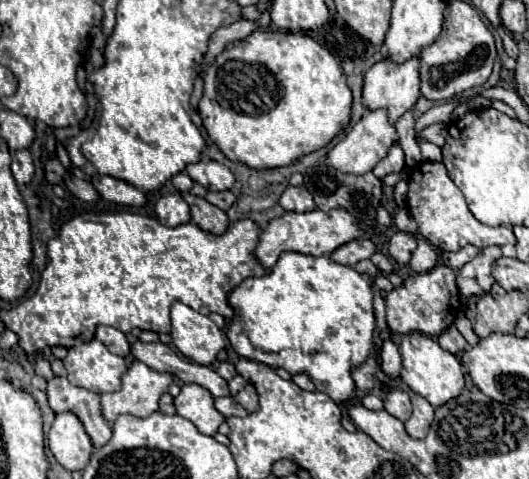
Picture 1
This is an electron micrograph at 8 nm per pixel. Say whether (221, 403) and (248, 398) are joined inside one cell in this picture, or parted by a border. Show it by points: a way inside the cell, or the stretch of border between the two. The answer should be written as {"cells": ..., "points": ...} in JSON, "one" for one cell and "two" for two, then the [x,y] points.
{"cells":"two","points":[[234,397],[235,401],[238,402],[238,404],[244,406],[244,408],[246,408],[246,410],[249,413]]}

